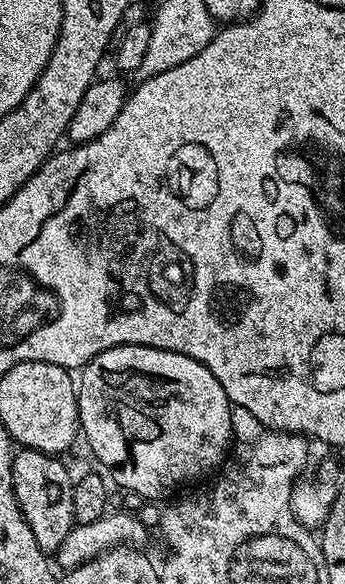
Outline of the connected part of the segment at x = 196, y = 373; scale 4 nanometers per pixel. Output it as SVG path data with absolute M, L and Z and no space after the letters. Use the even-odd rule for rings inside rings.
M135 344L116 346L96 354L96 358L92 358L84 365L76 380L76 391L81 435L84 440L86 436L86 444L90 447L91 454L110 471L111 478L119 484L120 489L135 492L152 502L157 496L162 496L165 492L180 487L181 484L190 484L193 480L204 479L213 468L221 469L223 467L222 459L226 456L226 447L231 447L232 444L232 418L230 417L232 405L230 399L224 394L224 386L220 386L220 382L216 382L216 378L200 362L196 362L184 354L165 352L159 348L145 348Z

